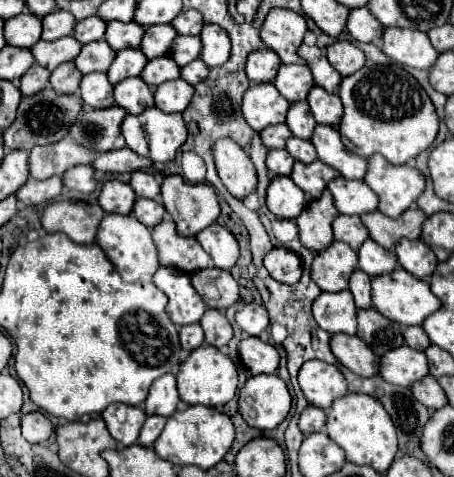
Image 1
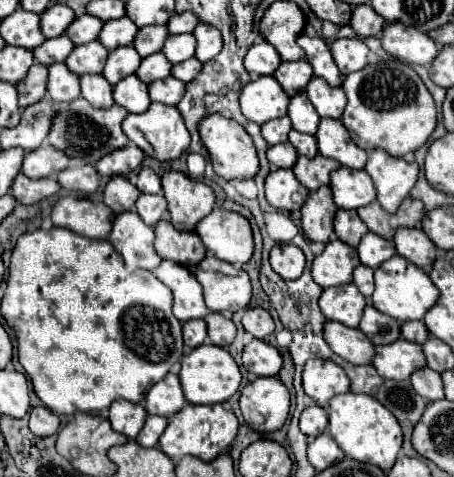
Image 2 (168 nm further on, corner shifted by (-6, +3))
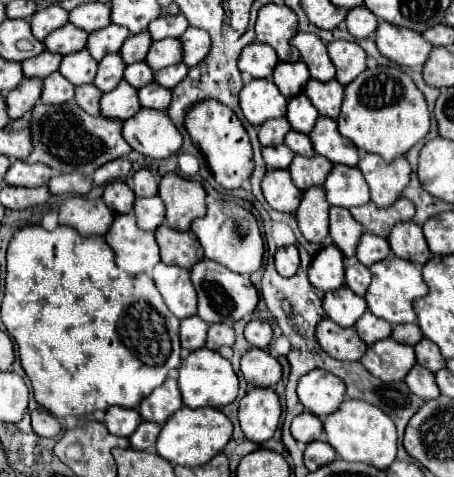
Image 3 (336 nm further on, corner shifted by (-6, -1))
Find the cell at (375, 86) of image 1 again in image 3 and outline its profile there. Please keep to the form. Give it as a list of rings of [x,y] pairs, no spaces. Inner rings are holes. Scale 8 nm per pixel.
[[[378,66],[374,70],[364,70],[356,80],[344,88],[344,104],[338,116],[338,130],[344,138],[352,140],[358,150],[380,154],[386,162],[392,162],[398,156],[404,156],[416,142],[420,142],[430,130],[430,110],[424,100],[424,94],[418,90],[414,80],[396,66]]]

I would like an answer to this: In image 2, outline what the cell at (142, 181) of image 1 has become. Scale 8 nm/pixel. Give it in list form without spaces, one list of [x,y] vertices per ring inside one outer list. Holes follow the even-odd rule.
[[[142,168],[138,172],[138,182],[136,182],[138,190],[140,192],[146,192],[146,194],[160,194],[162,192],[162,186],[160,186],[160,178],[154,170],[150,168]]]

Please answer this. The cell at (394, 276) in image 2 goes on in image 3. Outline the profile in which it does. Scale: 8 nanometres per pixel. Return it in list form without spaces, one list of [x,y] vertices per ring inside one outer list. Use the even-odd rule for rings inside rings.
[[[390,254],[390,258],[376,262],[374,266],[370,266],[372,272],[372,282],[366,290],[366,304],[368,310],[378,316],[384,318],[390,324],[408,324],[408,322],[416,322],[416,310],[414,310],[414,300],[422,298],[428,294],[428,286],[422,280],[422,272],[418,270],[418,266],[414,266],[412,262],[406,262],[394,254]]]

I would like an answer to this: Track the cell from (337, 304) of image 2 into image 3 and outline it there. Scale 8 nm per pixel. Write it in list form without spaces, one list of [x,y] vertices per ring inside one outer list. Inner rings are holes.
[[[342,286],[334,292],[326,292],[322,300],[324,312],[342,328],[350,328],[366,312],[366,302],[362,296],[354,294],[348,286]]]

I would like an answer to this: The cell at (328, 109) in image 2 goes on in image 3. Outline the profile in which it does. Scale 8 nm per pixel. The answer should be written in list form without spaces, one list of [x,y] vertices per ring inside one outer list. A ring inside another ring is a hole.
[[[310,80],[306,84],[306,96],[312,100],[312,104],[320,112],[320,116],[328,116],[328,118],[334,118],[334,120],[340,114],[342,94],[344,94],[344,88],[336,80],[332,80],[332,82]]]

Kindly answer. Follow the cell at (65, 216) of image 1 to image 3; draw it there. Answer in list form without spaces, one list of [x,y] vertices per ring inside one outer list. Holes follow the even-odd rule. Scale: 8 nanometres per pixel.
[[[70,196],[58,210],[58,224],[72,226],[82,236],[104,236],[112,226],[114,214],[102,200]]]

